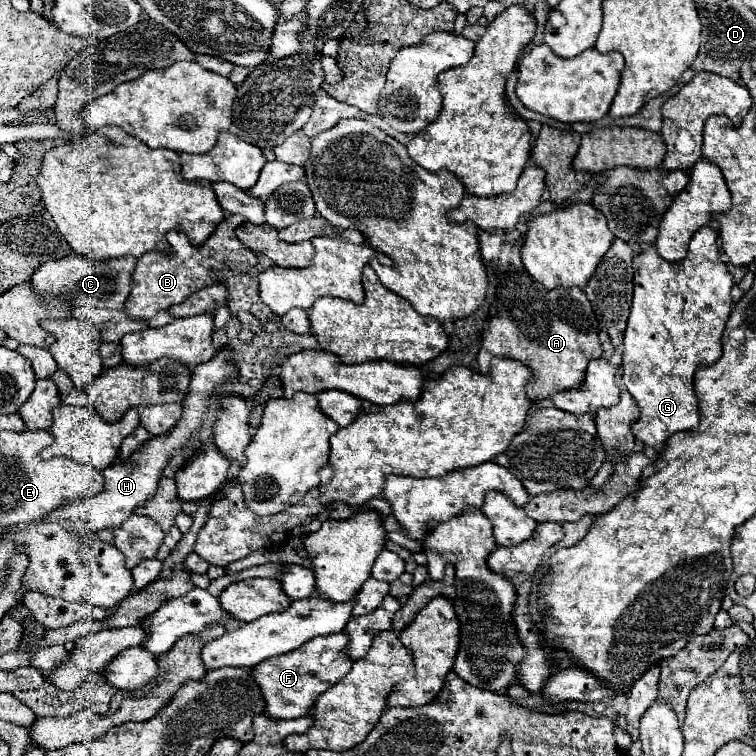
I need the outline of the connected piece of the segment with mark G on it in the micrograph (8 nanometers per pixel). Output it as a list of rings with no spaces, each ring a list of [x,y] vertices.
[[[704,226],[694,234],[688,248],[688,256],[682,262],[666,262],[656,254],[654,246],[650,246],[640,256],[636,256],[632,264],[634,300],[624,332],[622,384],[640,408],[640,416],[632,424],[632,432],[644,446],[652,448],[656,456],[664,452],[664,444],[672,434],[698,428],[700,406],[694,392],[694,374],[698,366],[710,366],[722,354],[722,332],[732,312],[730,288],[734,286],[734,280],[726,264],[720,260],[716,238],[718,232],[710,226]]]

